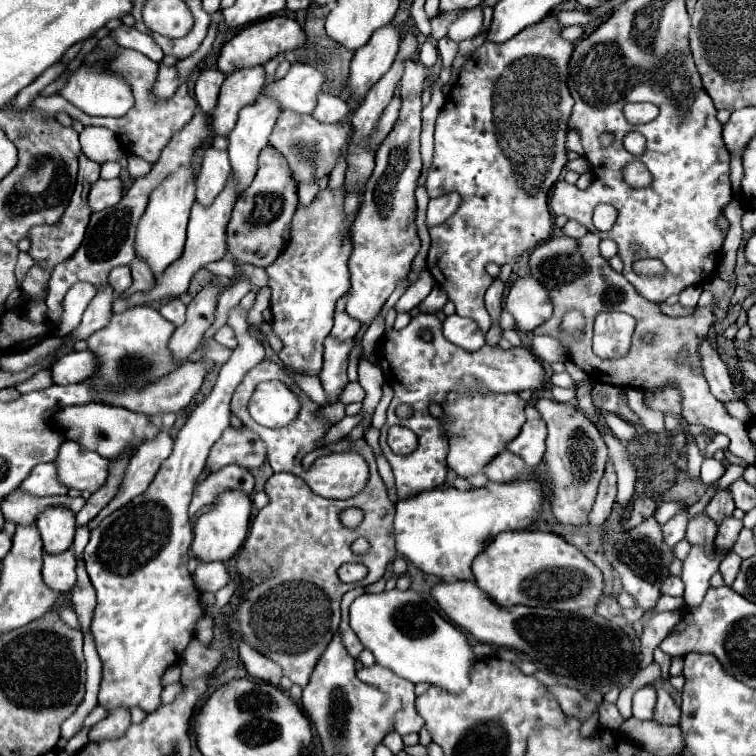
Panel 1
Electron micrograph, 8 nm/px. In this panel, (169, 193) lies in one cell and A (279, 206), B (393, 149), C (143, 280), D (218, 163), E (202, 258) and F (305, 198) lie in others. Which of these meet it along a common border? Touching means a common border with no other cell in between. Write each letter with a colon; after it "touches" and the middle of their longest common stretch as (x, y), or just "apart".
A: apart
B: apart
C: touches (147, 266)
D: touches (195, 184)
E: touches (184, 244)
F: apart

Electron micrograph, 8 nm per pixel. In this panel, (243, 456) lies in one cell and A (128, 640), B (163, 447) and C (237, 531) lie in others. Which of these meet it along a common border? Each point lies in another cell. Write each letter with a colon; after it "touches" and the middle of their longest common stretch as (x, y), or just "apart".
A: touches (213, 445)
B: apart
C: apart

